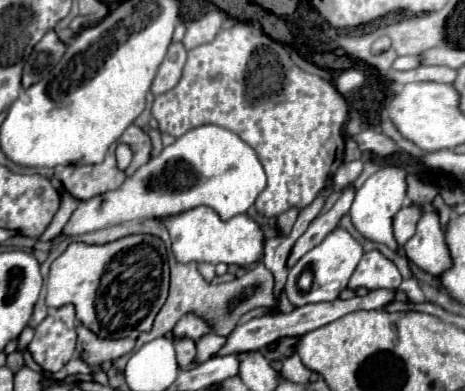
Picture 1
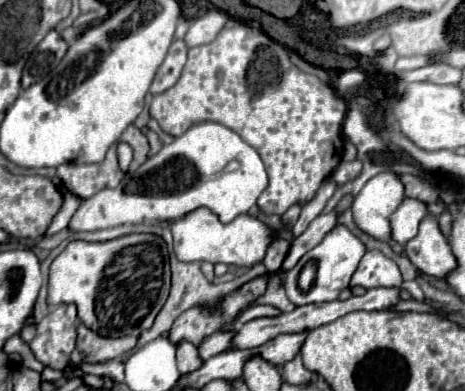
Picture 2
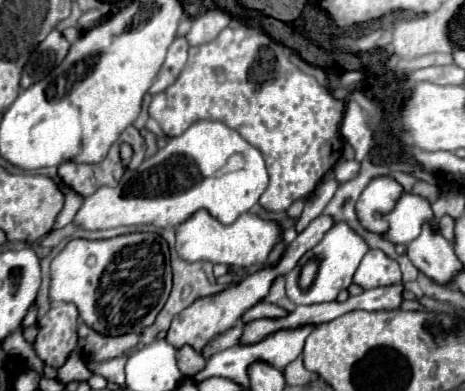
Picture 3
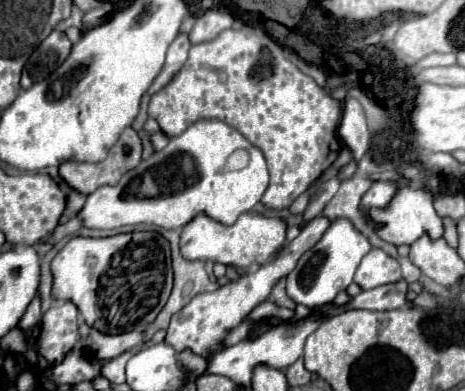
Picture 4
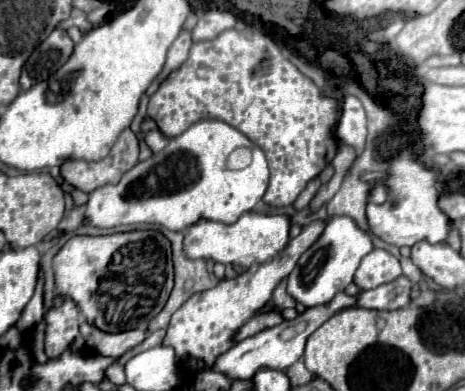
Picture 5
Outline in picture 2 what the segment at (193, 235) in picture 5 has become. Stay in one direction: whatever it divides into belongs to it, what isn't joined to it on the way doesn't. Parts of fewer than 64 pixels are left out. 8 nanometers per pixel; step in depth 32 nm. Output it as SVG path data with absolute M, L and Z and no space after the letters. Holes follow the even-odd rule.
M196 208L188 212L188 216L182 216L180 220L170 224L172 238L174 238L174 254L178 260L184 262L224 262L234 266L254 266L256 262L262 262L268 242L272 238L270 228L252 218L250 214L240 214L236 220L222 224L214 212L208 208Z

